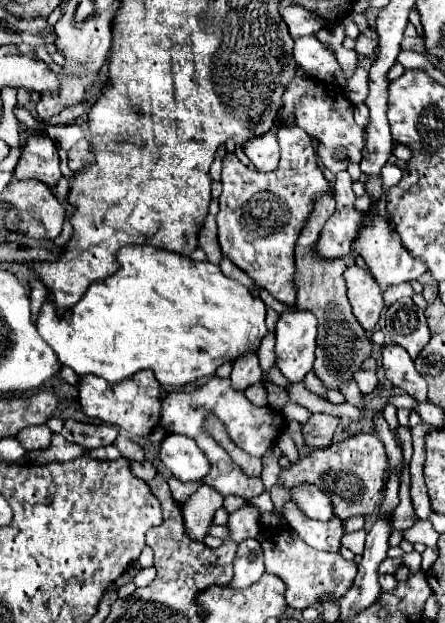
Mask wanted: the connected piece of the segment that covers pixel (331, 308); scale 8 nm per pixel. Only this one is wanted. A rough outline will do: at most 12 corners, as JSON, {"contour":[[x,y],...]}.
{"contour":[[323,196],[295,246],[297,310],[317,316],[315,376],[339,390],[373,356],[347,300],[345,262],[313,244]]}

